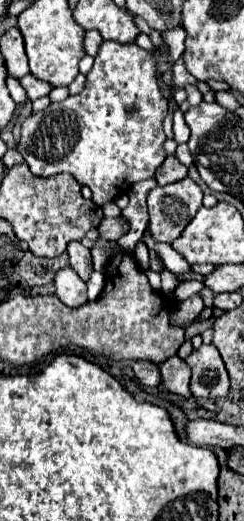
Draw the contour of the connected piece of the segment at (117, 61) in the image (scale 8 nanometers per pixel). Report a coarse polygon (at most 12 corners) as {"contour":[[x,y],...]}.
{"contour":[[102,42],[84,90],[30,114],[16,150],[104,206],[164,162],[168,54]]}

